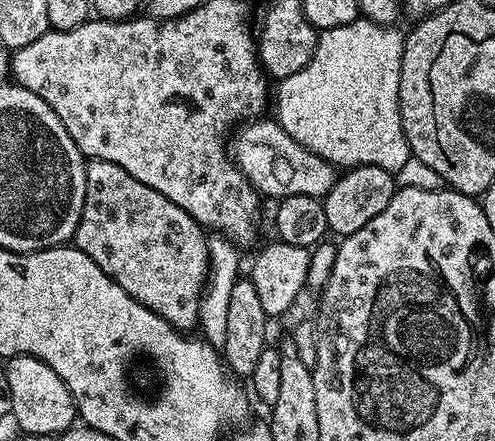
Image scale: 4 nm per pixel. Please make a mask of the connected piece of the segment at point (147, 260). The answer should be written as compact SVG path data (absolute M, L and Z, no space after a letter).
M92 160L87 163L88 187L86 200L82 208L80 223L76 229L74 245L77 250L86 252L102 272L118 288L122 288L138 304L150 308L162 320L166 320L181 332L188 332L200 320L200 298L208 285L208 239L205 227L196 221L178 204L166 200L162 192L142 184L142 180L134 180L126 168L118 168L118 164L110 164L106 160Z

